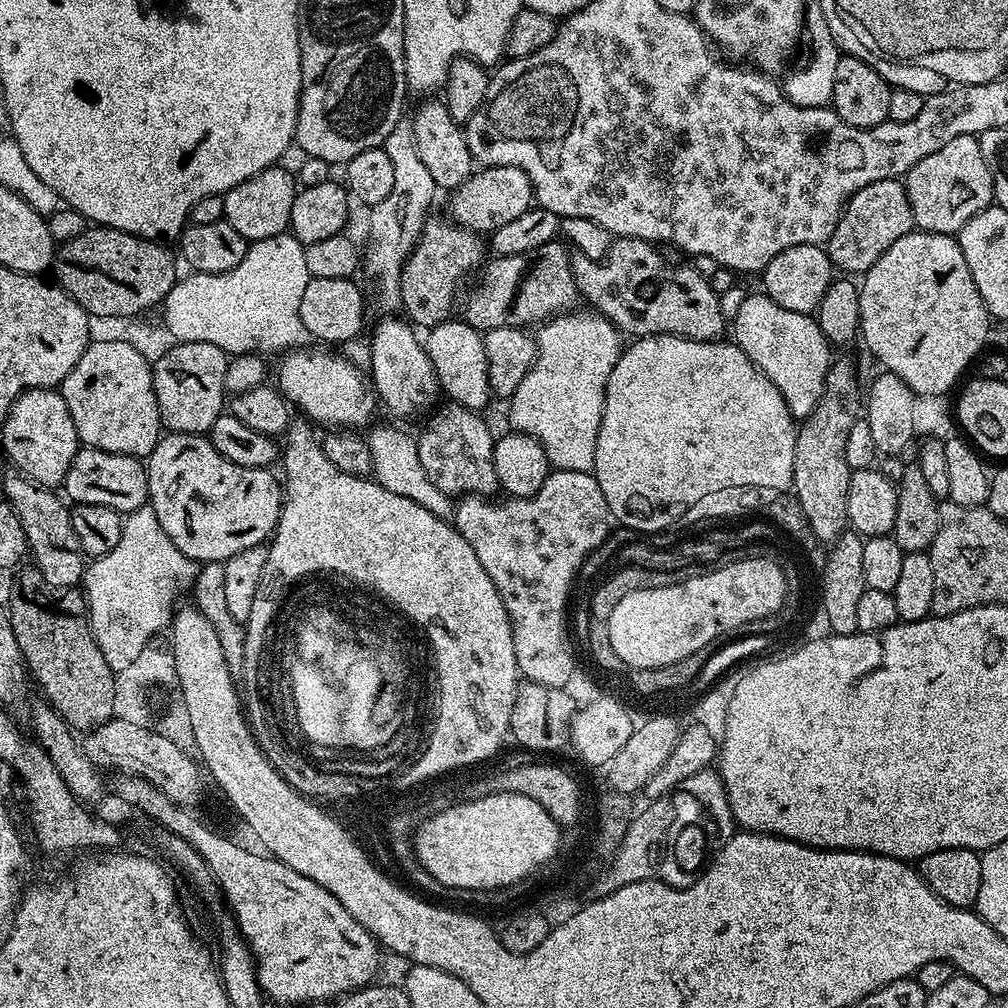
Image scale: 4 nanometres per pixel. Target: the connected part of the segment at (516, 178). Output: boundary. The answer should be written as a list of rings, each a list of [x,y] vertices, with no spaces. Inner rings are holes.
[[[494,166],[473,171],[466,182],[455,188],[451,196],[451,219],[477,234],[490,234],[498,230],[498,226],[514,222],[514,218],[526,214],[526,210],[534,204],[534,189],[530,178],[526,178],[518,166]]]

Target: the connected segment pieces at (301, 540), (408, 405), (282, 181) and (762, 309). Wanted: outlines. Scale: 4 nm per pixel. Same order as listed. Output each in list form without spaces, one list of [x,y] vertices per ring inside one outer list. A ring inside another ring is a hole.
[[[293,418],[288,424],[285,444],[282,444],[284,476],[280,520],[274,533],[276,546],[267,547],[266,566],[258,582],[258,590],[254,590],[254,602],[250,605],[246,621],[245,662],[248,668],[252,668],[252,652],[260,648],[261,633],[266,632],[268,618],[275,612],[274,602],[283,597],[283,591],[293,577],[315,568],[336,568],[352,573],[352,576],[387,592],[416,620],[427,624],[439,649],[439,679],[443,684],[440,720],[436,733],[432,735],[432,747],[423,756],[419,767],[411,771],[411,780],[429,775],[440,778],[443,768],[451,768],[455,764],[468,768],[490,759],[497,751],[496,756],[505,747],[504,736],[506,740],[510,732],[510,714],[514,710],[521,675],[514,654],[512,623],[494,582],[490,582],[490,574],[482,570],[482,562],[478,562],[474,550],[470,550],[470,542],[466,542],[466,538],[462,538],[460,531],[447,519],[430,514],[426,506],[418,506],[418,502],[410,502],[410,498],[402,498],[402,494],[390,494],[390,490],[376,483],[375,479],[342,474],[342,470],[326,458],[323,443],[318,436],[316,440],[312,431],[314,425],[311,420]]]
[[[384,318],[375,326],[372,340],[368,342],[371,350],[368,370],[375,395],[383,409],[385,406],[394,417],[408,420],[424,411],[427,413],[437,403],[435,400],[439,398],[440,391],[433,363],[419,335],[416,336],[416,330],[405,319],[398,318]]]
[[[273,166],[246,178],[238,186],[234,186],[224,198],[224,219],[246,241],[274,238],[285,235],[290,228],[290,210],[294,210],[294,198],[298,191],[298,181],[291,171]]]
[[[767,294],[759,295],[745,295],[734,321],[734,343],[748,355],[754,366],[758,366],[758,370],[762,370],[762,374],[766,374],[766,378],[770,378],[770,382],[774,382],[774,386],[778,386],[778,394],[782,394],[792,417],[803,418],[812,413],[822,398],[828,367],[834,359],[833,349],[822,334],[819,322],[809,313],[786,310],[786,306],[778,306],[778,302],[771,300]]]

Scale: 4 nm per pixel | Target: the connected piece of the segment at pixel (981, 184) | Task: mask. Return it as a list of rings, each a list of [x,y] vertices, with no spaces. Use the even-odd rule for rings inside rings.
[[[974,136],[950,138],[934,154],[926,154],[906,173],[904,189],[910,198],[912,223],[921,232],[956,234],[974,214],[993,203],[992,175],[982,158],[980,142]]]

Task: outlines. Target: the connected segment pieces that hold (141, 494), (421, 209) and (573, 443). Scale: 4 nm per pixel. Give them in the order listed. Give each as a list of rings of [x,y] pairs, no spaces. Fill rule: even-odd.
[[[81,446],[76,449],[70,462],[70,470],[66,470],[62,492],[73,505],[106,506],[115,512],[127,514],[149,503],[148,469],[135,456]]]
[[[401,122],[390,130],[382,145],[384,152],[390,154],[390,163],[394,165],[394,186],[382,202],[371,205],[368,216],[368,249],[363,249],[362,264],[368,267],[370,275],[376,279],[376,296],[384,308],[401,307],[400,275],[408,255],[418,242],[424,229],[424,221],[430,215],[428,207],[432,199],[438,195],[434,178],[430,178],[422,158],[418,158],[418,150],[414,146],[411,123]]]
[[[595,310],[580,311],[561,312],[535,329],[536,361],[507,405],[509,425],[533,436],[546,450],[549,465],[562,472],[593,471],[606,382],[622,351],[616,325]]]

